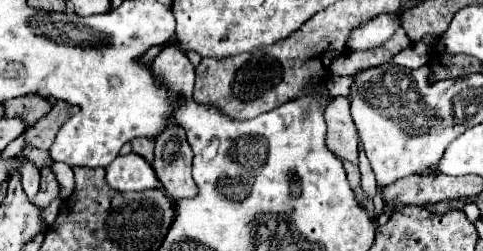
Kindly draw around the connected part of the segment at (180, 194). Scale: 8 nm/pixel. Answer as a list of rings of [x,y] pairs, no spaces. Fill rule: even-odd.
[[[171,125],[167,133],[155,139],[153,169],[161,181],[167,197],[173,201],[191,199],[197,195],[197,185],[191,177],[193,153],[183,137],[183,129]]]

